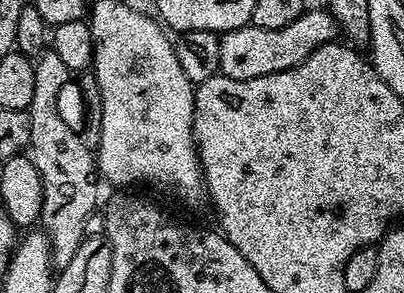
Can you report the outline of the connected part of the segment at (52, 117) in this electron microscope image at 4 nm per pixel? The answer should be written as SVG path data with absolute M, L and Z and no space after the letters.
M52 48L46 49L33 62L35 72L35 92L31 96L29 105L29 119L31 120L31 140L28 153L31 155L35 168L39 168L39 176L43 180L43 208L41 209L40 225L43 232L49 237L49 249L53 252L53 265L58 271L67 268L71 264L71 256L79 252L82 242L85 241L84 226L86 220L98 209L97 182L99 183L99 171L94 151L85 143L84 137L77 134L65 123L61 110L57 107L57 101L61 98L61 89L68 84L71 72L59 56L55 56Z

